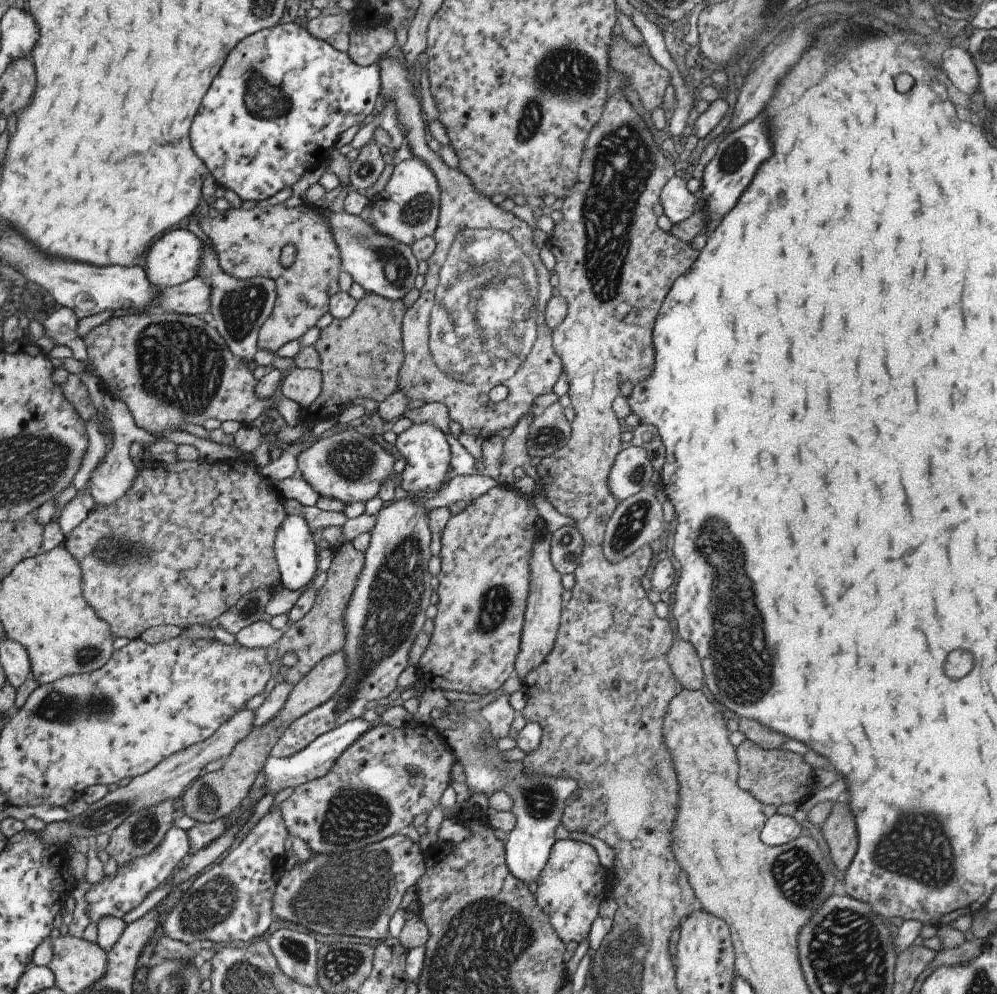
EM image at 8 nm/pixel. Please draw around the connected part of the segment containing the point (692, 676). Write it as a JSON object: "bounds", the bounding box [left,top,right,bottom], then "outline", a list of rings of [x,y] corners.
{"bounds":[667,639,705,691],"outline":[[[684,639],[674,641],[667,652],[672,672],[684,689],[700,691],[705,685],[703,666],[696,649]]]}

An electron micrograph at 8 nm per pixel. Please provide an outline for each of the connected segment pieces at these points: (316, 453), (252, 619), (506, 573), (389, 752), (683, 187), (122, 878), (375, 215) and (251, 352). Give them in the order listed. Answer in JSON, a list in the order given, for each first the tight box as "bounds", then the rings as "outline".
[{"bounds":[298,428,397,504],"outline":[[[351,428],[320,438],[298,455],[298,475],[302,476],[320,496],[331,496],[345,504],[368,502],[378,495],[380,484],[390,478],[397,481],[393,471],[395,457],[384,449],[374,438],[368,438]]]},{"bounds":[218,587,274,634],"outline":[[[268,587],[255,588],[247,592],[218,618],[218,627],[226,628],[232,634],[236,634],[241,628],[262,621],[266,604],[273,595],[274,592]]]},{"bounds":[417,485,544,696],"outline":[[[511,485],[492,487],[460,513],[452,515],[441,536],[441,571],[435,597],[437,615],[432,636],[417,663],[417,680],[432,690],[439,688],[486,696],[502,688],[512,676],[521,641],[524,610],[530,588],[530,559],[537,537],[544,530],[538,509]]]},{"bounds":[280,723,456,854],"outline":[[[378,723],[372,727],[365,735],[362,735],[354,744],[351,744],[344,752],[336,759],[334,766],[324,775],[314,780],[305,782],[300,786],[297,786],[284,800],[280,807],[281,815],[285,820],[287,832],[291,832],[295,837],[301,838],[310,846],[314,853],[326,853],[338,854],[341,852],[350,852],[364,848],[372,843],[384,840],[393,834],[399,833],[400,830],[404,830],[405,826],[412,823],[412,820],[422,814],[422,812],[430,812],[434,807],[438,806],[440,797],[444,792],[445,788],[450,785],[450,769],[454,766],[456,761],[455,754],[451,751],[449,744],[444,740],[442,733],[430,726],[408,724],[401,728],[394,728],[388,724]]]},{"bounds":[659,176,698,225],"outline":[[[674,176],[666,188],[662,188],[659,202],[664,207],[663,214],[675,225],[694,214],[698,200],[695,194],[689,192],[687,179]]]},{"bounds":[83,826,190,926],"outline":[[[172,826],[162,838],[158,848],[150,850],[146,856],[138,856],[126,862],[124,866],[117,864],[114,878],[104,876],[102,882],[84,886],[83,895],[88,904],[87,913],[92,925],[96,926],[106,916],[122,919],[126,913],[138,907],[151,891],[162,887],[172,877],[175,869],[188,856],[188,848],[190,848],[190,842],[188,842],[186,831]]]},{"bounds":[370,157,440,246],"outline":[[[417,157],[404,160],[395,166],[384,190],[370,199],[370,206],[370,224],[380,234],[411,246],[424,236],[433,236],[436,231],[440,206],[438,180],[424,160]]]},{"bounds":[198,244,276,363],"outline":[[[210,244],[204,246],[204,258],[202,258],[202,268],[198,270],[198,276],[204,278],[210,286],[212,286],[212,298],[210,298],[210,310],[212,313],[212,318],[214,318],[212,325],[224,338],[226,346],[238,358],[246,360],[246,362],[254,363],[254,355],[258,352],[258,336],[259,331],[262,329],[264,322],[269,318],[270,314],[273,312],[275,307],[275,298],[276,298],[276,282],[272,278],[267,278],[264,276],[257,275],[251,279],[237,279],[235,276],[232,276],[218,264],[218,255],[214,251],[214,248]]]}]

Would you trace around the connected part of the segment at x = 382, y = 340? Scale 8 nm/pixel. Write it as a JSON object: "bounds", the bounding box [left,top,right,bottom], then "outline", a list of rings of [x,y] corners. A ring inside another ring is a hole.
{"bounds":[302,293,408,424],"outline":[[[367,293],[362,300],[356,302],[356,307],[350,317],[342,320],[334,319],[330,326],[320,332],[320,338],[314,346],[320,356],[323,386],[317,402],[309,406],[309,409],[302,408],[302,422],[317,424],[329,416],[336,416],[338,412],[342,413],[345,408],[348,408],[348,403],[362,396],[381,402],[392,392],[396,392],[396,388],[399,386],[398,378],[405,360],[401,332],[406,310],[408,310],[408,306],[406,306],[404,298],[388,300],[388,298]]]}

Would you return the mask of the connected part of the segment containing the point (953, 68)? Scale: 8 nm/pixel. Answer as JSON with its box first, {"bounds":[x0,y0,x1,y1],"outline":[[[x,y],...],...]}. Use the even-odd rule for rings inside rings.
{"bounds":[945,47,979,96],"outline":[[[951,47],[945,50],[946,74],[954,80],[956,88],[966,96],[972,96],[979,90],[979,72],[971,54],[963,48]]]}

